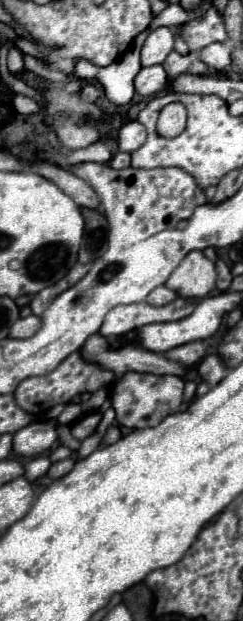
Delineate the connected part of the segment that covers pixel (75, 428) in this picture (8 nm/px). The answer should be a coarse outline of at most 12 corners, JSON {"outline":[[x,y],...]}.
{"outline":[[89,413],[71,425],[71,435],[83,441],[95,433],[101,413]]}

